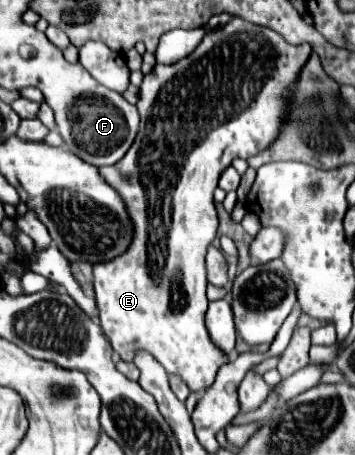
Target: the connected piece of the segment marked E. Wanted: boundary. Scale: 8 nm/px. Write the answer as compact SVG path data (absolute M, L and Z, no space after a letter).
M232 17L224 27L208 31L188 57L172 65L158 63L152 73L144 75L138 95L140 131L122 161L100 169L100 175L124 197L136 225L128 253L94 265L100 323L122 361L134 361L138 351L148 351L168 375L180 377L194 393L206 391L214 383L218 369L228 363L228 355L212 343L204 323L208 309L204 257L218 229L212 193L220 173L234 157L246 159L276 139L286 113L288 85L296 79L310 53L310 43L292 45L270 27Z

